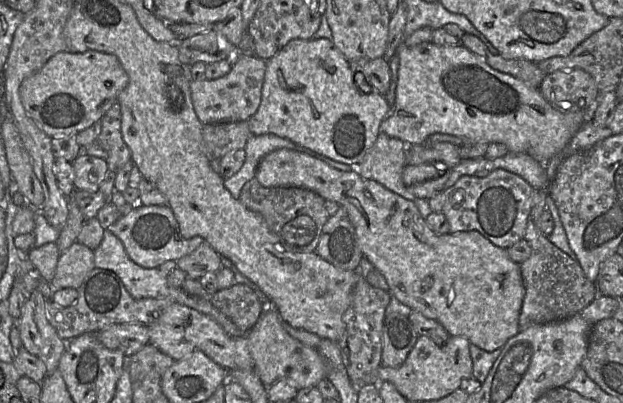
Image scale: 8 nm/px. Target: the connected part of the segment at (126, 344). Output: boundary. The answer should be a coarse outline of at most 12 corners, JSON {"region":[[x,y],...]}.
{"region":[[117,324],[96,333],[129,357],[149,344],[149,325]]}

